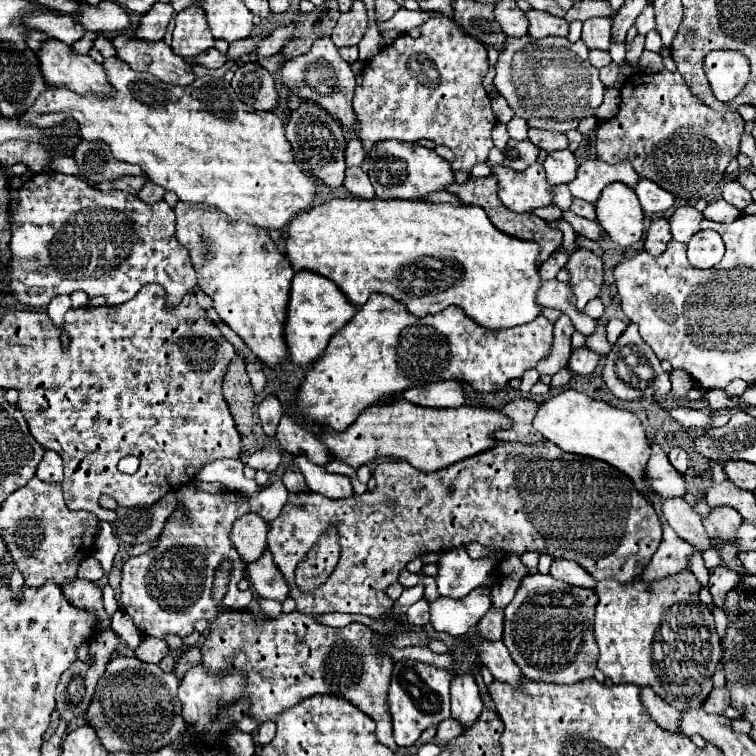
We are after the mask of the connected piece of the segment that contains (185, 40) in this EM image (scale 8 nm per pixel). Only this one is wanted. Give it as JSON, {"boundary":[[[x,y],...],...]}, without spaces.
{"boundary":[[[190,5],[182,9],[176,17],[174,37],[172,37],[172,51],[180,57],[194,57],[210,47],[214,47],[214,37],[210,27],[206,25],[206,15],[202,13],[200,5]]]}

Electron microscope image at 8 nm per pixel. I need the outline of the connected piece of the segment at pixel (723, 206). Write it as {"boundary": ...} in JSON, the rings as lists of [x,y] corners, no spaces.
{"boundary":[[[724,199],[722,201],[716,201],[716,203],[710,203],[706,209],[704,209],[704,217],[710,219],[710,221],[718,221],[718,223],[732,223],[734,219],[738,219],[742,213],[732,207],[730,203],[726,203]]]}

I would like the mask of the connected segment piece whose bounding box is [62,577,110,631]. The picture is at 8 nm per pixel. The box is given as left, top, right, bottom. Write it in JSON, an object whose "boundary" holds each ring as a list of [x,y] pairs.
{"boundary":[[[76,577],[74,581],[68,581],[62,589],[64,589],[66,599],[72,605],[82,607],[82,609],[88,609],[88,611],[92,611],[96,615],[98,627],[102,631],[110,629],[110,617],[104,613],[104,607],[102,607],[102,591],[100,591],[98,585],[94,585],[88,579]]]}

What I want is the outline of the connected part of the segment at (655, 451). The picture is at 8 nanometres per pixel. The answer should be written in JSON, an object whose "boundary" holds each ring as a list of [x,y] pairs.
{"boundary":[[[650,443],[650,459],[646,463],[646,483],[662,497],[682,497],[686,493],[684,477],[670,465],[664,449],[658,443]]]}

